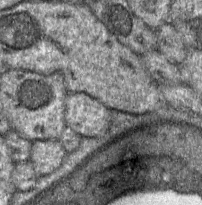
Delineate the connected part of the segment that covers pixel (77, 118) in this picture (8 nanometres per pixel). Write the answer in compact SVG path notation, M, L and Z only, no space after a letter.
M68 93L65 99L65 122L82 137L98 137L109 128L111 109L90 95Z

